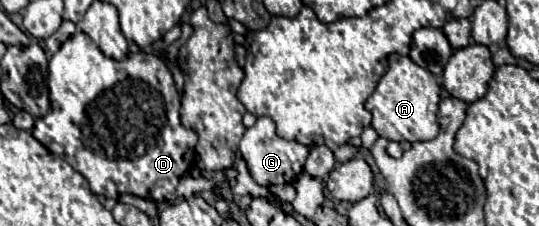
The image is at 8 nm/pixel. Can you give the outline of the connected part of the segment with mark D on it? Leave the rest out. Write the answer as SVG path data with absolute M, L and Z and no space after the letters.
M76 32L50 58L48 90L50 112L36 118L32 136L80 172L94 194L114 200L118 200L120 194L132 194L156 204L176 198L180 178L192 168L198 136L180 122L180 96L174 88L172 72L162 58L138 52L124 60L112 60L104 56L84 32Z

